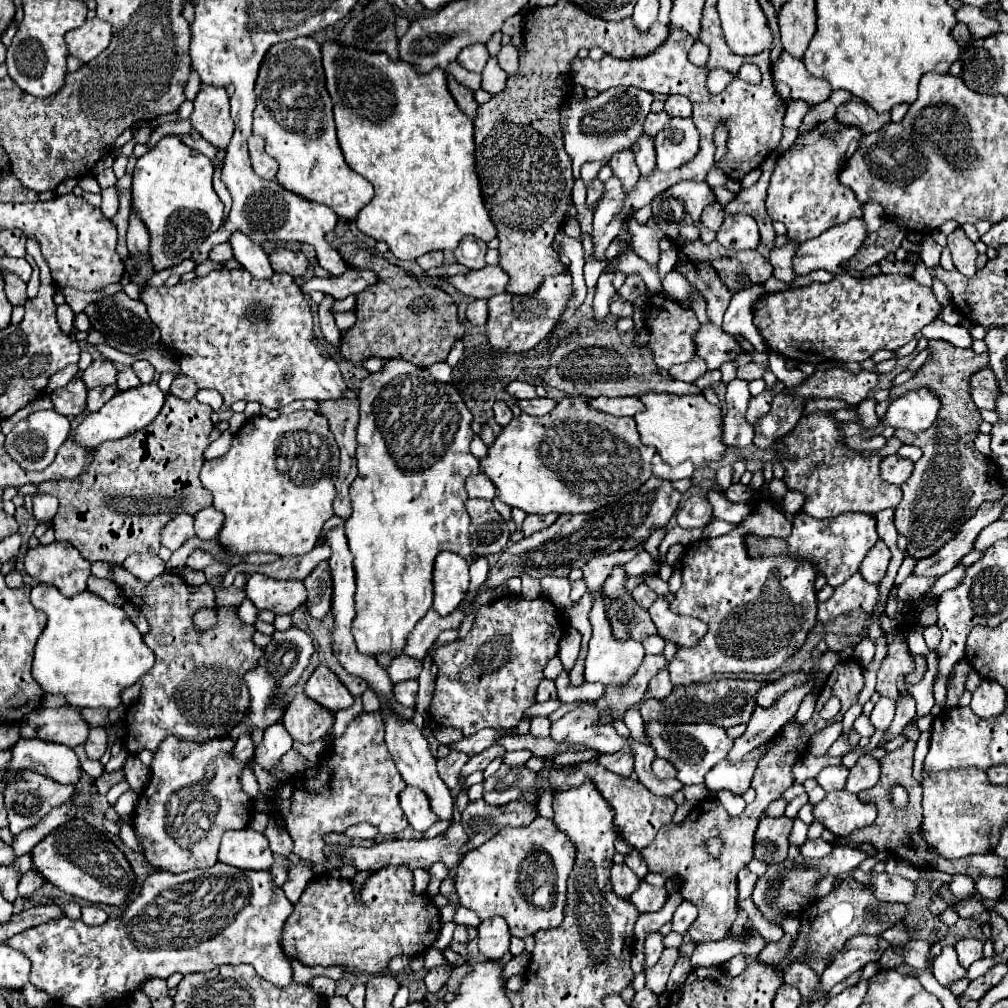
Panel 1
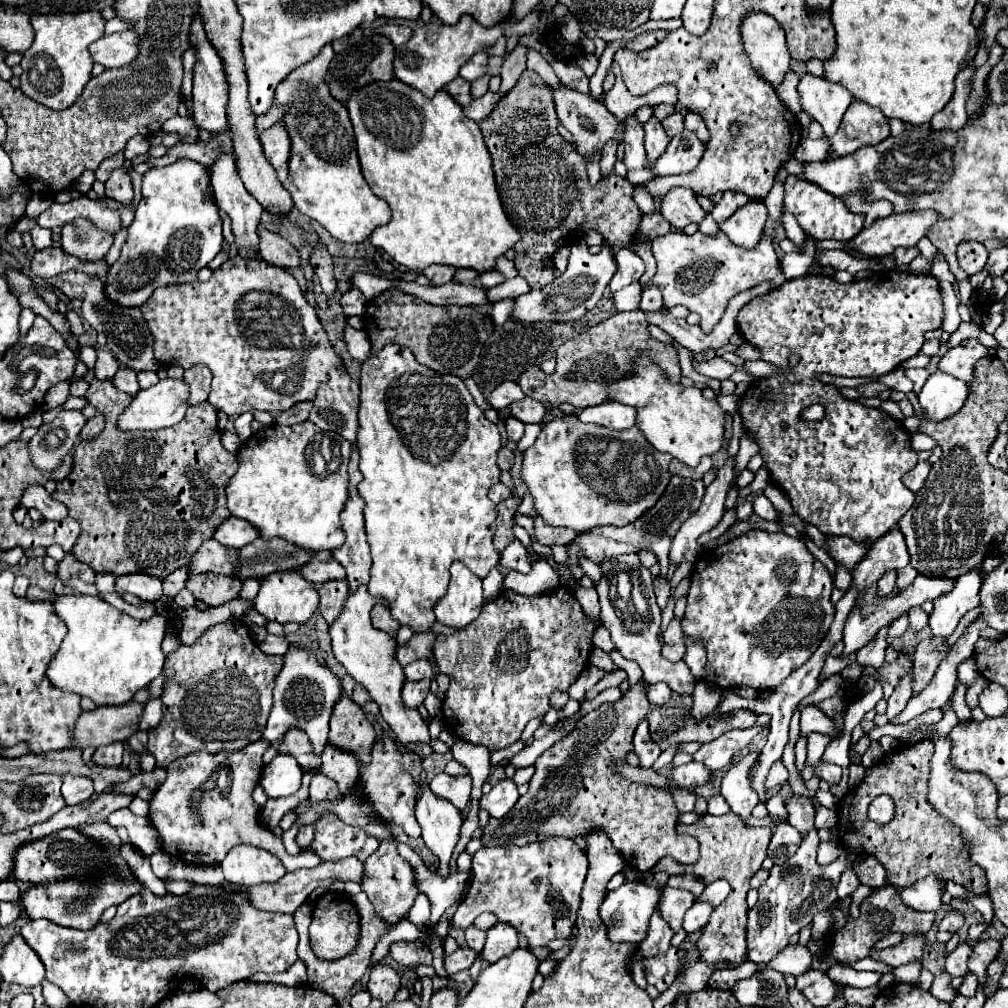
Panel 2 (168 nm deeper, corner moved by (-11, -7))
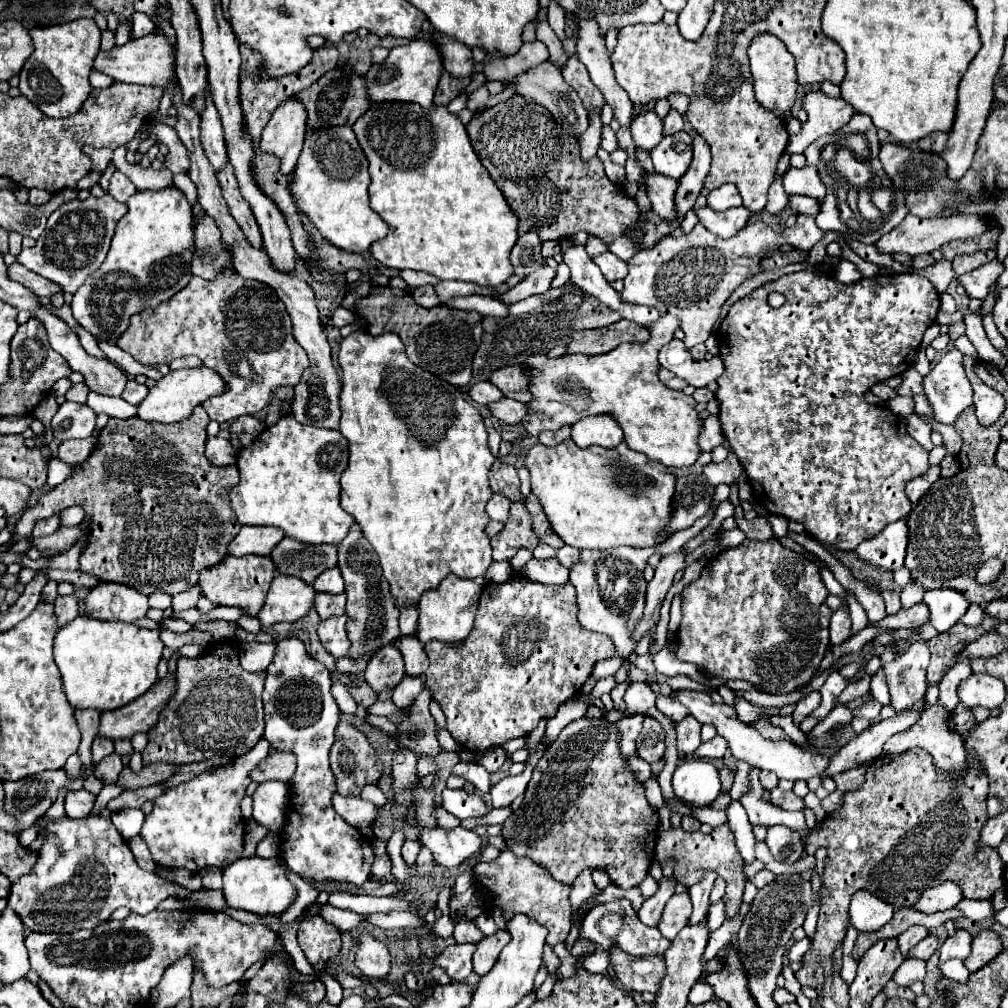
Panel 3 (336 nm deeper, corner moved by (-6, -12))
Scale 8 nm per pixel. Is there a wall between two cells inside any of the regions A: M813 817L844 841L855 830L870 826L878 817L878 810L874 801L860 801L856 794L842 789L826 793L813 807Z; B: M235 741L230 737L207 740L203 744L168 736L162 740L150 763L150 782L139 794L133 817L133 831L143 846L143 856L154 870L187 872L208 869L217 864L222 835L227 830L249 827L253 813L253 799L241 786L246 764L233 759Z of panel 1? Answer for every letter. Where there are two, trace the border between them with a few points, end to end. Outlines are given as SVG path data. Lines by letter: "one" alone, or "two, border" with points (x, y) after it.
A: one
B: one

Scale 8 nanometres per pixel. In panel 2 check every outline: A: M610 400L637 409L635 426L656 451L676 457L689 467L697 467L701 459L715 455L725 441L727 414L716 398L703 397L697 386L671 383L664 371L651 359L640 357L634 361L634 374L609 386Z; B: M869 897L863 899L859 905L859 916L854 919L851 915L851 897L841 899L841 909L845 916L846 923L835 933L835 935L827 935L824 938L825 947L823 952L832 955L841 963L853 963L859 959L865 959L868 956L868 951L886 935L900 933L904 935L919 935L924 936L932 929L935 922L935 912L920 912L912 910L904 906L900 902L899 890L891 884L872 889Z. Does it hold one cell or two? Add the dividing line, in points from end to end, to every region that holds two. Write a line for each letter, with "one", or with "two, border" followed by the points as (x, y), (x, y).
A: one
B: one

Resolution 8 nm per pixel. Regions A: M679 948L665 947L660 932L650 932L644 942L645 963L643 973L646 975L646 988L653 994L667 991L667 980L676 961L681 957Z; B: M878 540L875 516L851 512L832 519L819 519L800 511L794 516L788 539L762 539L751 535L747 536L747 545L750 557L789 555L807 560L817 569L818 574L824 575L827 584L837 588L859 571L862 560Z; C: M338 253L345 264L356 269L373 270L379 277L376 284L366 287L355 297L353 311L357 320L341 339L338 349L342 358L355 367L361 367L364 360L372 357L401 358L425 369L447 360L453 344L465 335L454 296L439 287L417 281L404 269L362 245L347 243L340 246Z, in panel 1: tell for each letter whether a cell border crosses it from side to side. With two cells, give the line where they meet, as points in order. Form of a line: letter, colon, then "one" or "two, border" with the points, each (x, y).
A: two, border (664, 946), (656, 961), (651, 966), (644, 968)
B: one
C: one

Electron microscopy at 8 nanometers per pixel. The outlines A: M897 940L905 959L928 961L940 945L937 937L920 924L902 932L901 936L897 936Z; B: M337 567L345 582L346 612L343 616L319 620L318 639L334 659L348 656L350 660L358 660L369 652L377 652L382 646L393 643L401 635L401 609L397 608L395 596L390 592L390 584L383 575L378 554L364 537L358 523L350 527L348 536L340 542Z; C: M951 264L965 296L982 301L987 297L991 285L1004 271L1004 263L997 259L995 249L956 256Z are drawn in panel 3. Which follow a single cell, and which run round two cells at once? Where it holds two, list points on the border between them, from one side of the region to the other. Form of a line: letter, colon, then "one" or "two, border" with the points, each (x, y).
A: two, border (929, 932), (908, 951), (909, 957)
B: two, border (346, 614), (344, 629), (346, 638), (349, 641), (349, 648), (346, 651), (347, 655)
C: two, border (996, 259), (992, 259), (972, 271), (962, 273), (957, 277)

